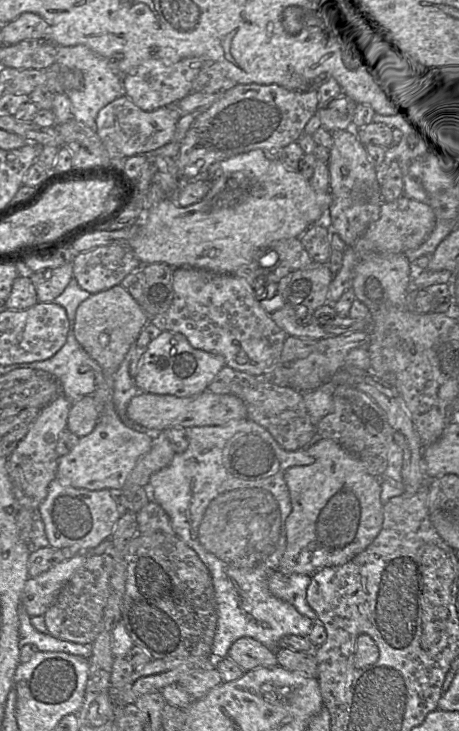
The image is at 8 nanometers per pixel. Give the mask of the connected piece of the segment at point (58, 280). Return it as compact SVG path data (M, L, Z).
M72 263L34 272L30 279L35 288L38 302L52 302L64 291L72 277Z

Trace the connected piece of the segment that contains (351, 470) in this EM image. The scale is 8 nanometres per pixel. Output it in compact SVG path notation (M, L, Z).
M317 438L305 450L314 458L314 463L309 466L294 466L285 472L291 512L285 521L286 548L278 567L278 571L283 575L312 575L322 568L340 566L348 562L373 542L383 523L379 477L369 474L355 455L332 440Z

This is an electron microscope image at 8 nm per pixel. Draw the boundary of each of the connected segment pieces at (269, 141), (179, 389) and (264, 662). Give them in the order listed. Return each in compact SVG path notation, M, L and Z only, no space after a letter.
M229 84L221 96L199 113L184 138L175 162L180 173L185 166L196 166L202 174L216 162L261 149L269 160L278 159L280 150L296 142L317 112L318 92L293 91L277 84Z
M162 331L146 346L133 380L140 392L192 397L205 391L224 366L223 356L195 349L181 333Z
M250 637L237 639L230 646L226 658L246 672L257 667L272 668L278 665L275 651Z

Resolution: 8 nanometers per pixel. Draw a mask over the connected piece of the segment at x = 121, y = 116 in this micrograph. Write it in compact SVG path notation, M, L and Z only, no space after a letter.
M123 95L103 107L96 117L96 133L110 158L119 164L131 156L156 150L173 140L181 115L175 106L144 111Z

